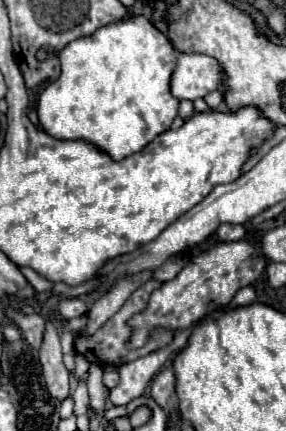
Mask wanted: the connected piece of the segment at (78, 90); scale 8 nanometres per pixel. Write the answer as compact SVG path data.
M144 16L108 24L92 36L74 40L58 58L62 72L38 98L38 122L46 134L58 140L86 140L118 162L140 152L150 140L166 132L178 114L178 100L170 96L170 72L174 70L176 52L168 38Z

